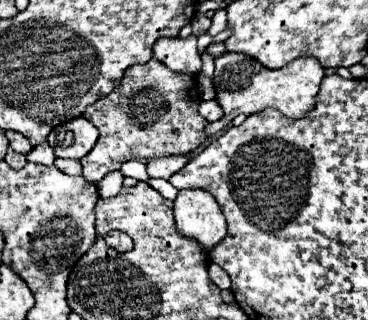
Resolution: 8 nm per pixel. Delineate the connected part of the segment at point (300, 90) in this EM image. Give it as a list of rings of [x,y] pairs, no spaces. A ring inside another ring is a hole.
[[[226,52],[214,58],[214,64],[216,70],[212,82],[216,88],[216,100],[226,112],[226,122],[232,122],[238,114],[256,114],[268,106],[280,110],[288,118],[306,116],[314,108],[314,100],[324,78],[324,68],[316,58],[310,56],[296,58],[280,70],[268,70],[258,60],[234,52]]]

